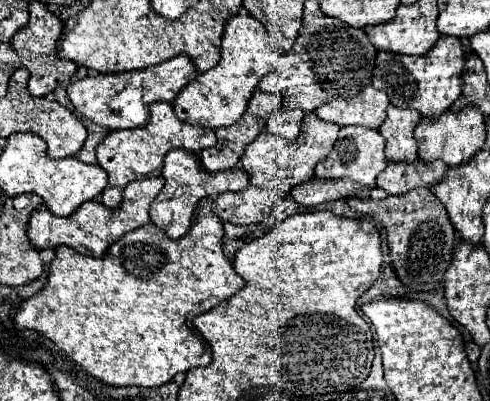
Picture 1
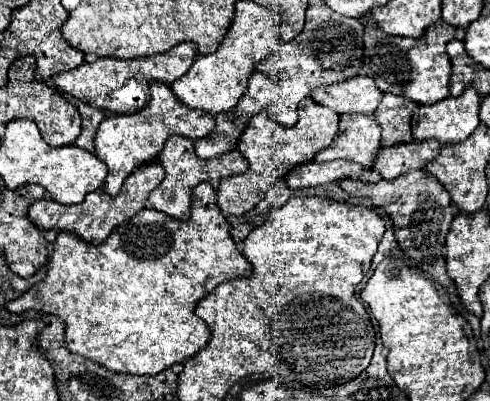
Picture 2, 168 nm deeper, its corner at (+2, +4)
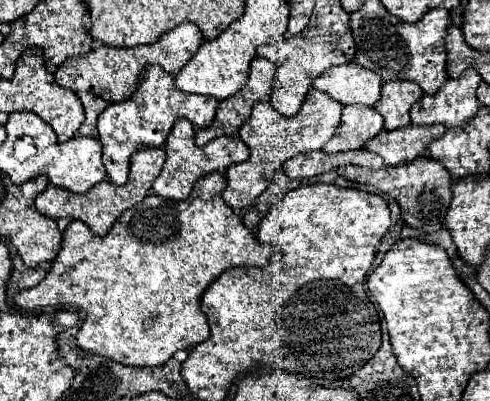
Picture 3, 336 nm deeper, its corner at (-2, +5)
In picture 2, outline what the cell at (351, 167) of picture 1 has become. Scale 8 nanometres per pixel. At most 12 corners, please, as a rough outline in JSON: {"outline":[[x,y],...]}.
{"outline":[[342,114],[332,144],[314,162],[354,160],[366,168],[380,148],[380,126]]}

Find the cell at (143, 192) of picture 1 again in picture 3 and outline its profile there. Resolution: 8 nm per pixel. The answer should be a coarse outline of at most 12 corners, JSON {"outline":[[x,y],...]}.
{"outline":[[164,151],[132,155],[126,185],[110,181],[74,195],[50,185],[36,211],[84,221],[104,237],[114,221],[150,195]]}

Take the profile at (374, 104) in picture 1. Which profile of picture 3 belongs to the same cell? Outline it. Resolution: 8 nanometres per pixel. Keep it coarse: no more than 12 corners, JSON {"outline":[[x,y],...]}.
{"outline":[[356,63],[324,71],[314,87],[342,105],[374,107],[382,79]]}

